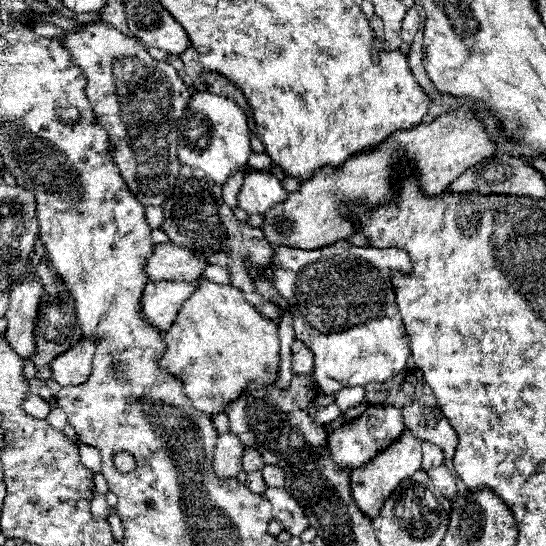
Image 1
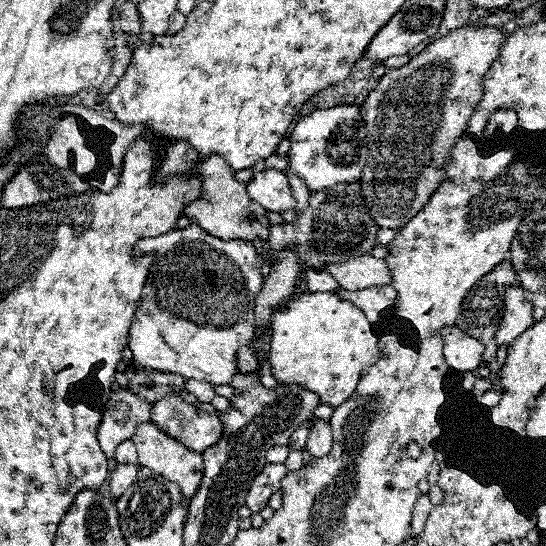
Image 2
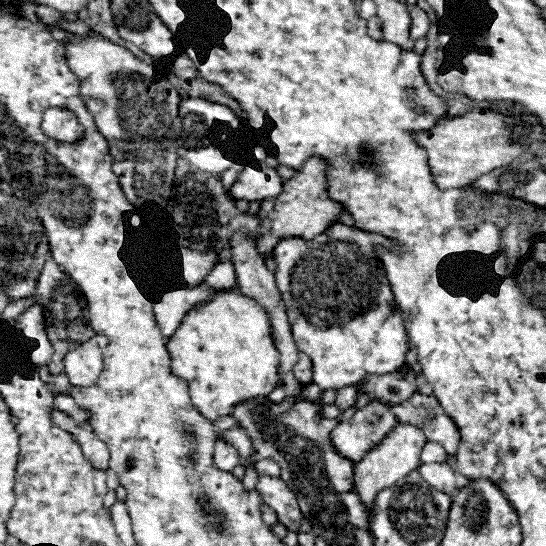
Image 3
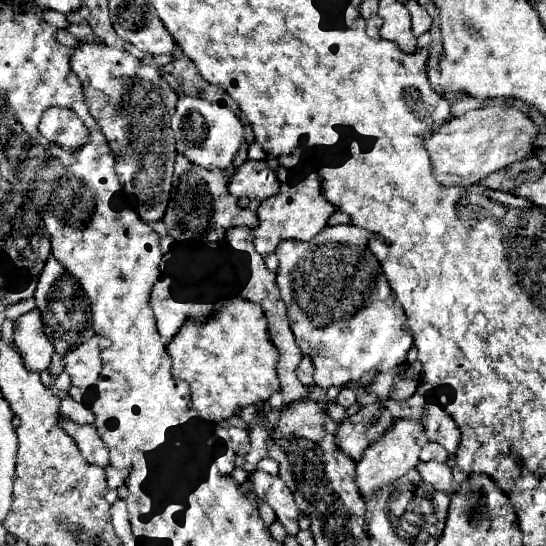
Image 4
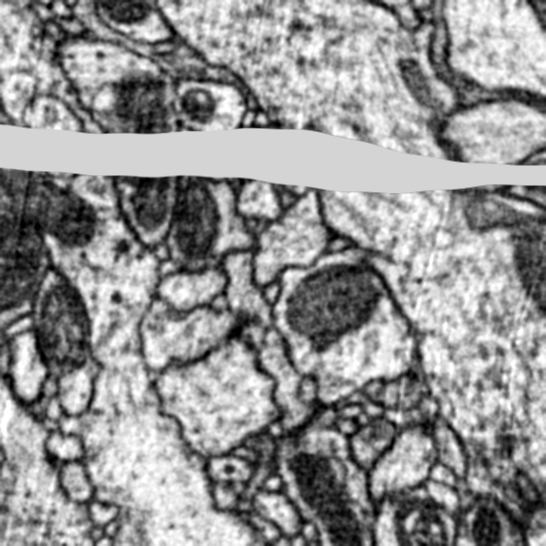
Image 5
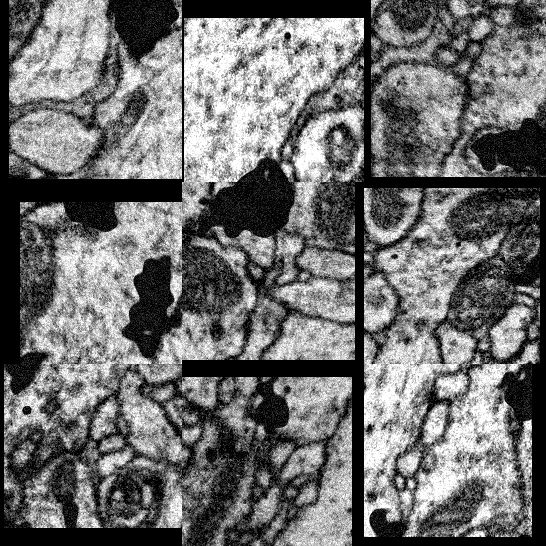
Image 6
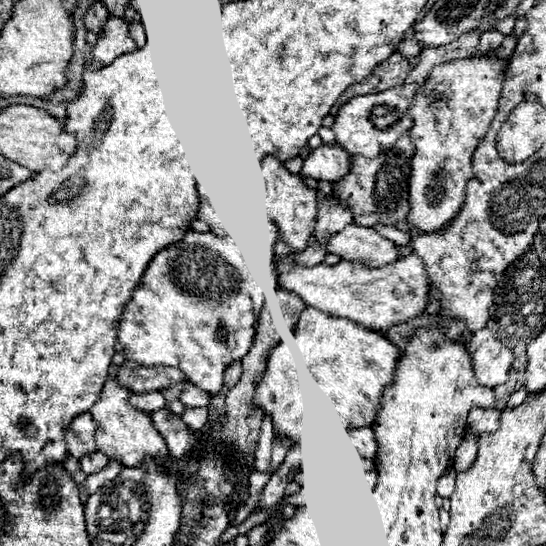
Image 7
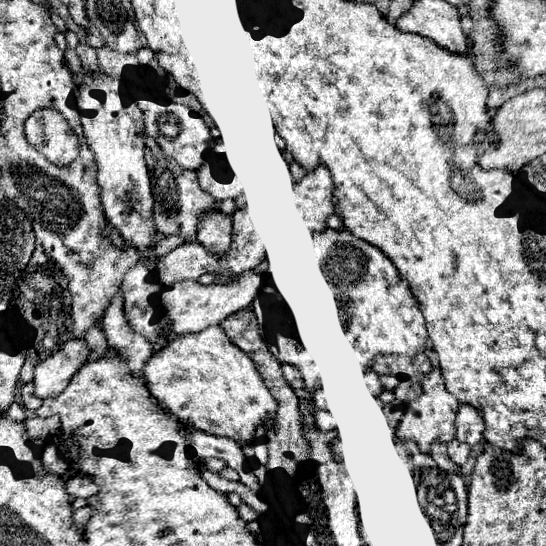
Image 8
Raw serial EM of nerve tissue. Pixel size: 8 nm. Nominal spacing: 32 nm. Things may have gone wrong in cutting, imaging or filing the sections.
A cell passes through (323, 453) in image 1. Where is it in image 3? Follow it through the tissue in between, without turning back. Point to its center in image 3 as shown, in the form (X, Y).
(295, 434)

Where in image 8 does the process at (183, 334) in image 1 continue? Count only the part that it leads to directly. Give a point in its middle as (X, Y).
(208, 382)

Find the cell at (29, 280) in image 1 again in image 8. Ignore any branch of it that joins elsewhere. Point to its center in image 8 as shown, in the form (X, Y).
(2, 366)

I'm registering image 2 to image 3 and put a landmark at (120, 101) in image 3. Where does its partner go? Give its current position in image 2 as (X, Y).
(435, 103)

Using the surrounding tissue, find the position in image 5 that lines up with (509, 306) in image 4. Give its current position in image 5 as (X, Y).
(510, 310)

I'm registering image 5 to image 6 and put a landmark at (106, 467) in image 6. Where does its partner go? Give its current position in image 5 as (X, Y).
(447, 502)

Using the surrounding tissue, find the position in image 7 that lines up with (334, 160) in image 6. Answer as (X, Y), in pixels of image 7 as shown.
(377, 129)

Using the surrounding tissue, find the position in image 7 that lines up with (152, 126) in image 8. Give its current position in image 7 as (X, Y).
(405, 117)

